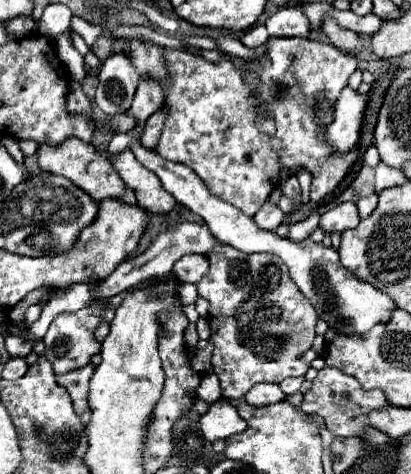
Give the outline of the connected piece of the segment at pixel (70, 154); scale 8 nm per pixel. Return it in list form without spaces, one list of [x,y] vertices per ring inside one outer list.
[[[67,138],[59,146],[47,146],[47,144],[39,146],[37,158],[39,158],[39,166],[43,170],[69,178],[75,186],[87,190],[87,194],[91,194],[91,198],[95,198],[97,202],[101,202],[105,198],[123,198],[123,192],[125,192],[123,180],[119,178],[119,174],[111,166],[111,162],[95,150],[97,148],[91,142],[83,142],[79,138]]]

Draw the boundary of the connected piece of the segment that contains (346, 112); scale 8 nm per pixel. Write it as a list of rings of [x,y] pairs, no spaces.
[[[349,86],[341,92],[339,104],[335,104],[335,122],[327,128],[327,138],[339,152],[347,152],[359,142],[369,100],[371,92],[359,94]]]

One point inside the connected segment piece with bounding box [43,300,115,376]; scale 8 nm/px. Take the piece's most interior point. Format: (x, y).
(70, 343)

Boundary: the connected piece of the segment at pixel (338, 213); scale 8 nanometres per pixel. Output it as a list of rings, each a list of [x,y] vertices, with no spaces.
[[[343,202],[331,210],[327,210],[323,216],[321,216],[321,222],[319,222],[319,228],[327,234],[331,232],[345,232],[345,230],[351,230],[359,224],[359,212],[357,212],[357,206],[353,202]]]

